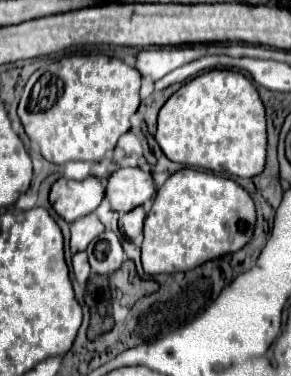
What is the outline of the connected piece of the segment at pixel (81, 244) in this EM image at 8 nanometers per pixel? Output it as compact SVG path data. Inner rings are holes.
M88 214L88 216L72 222L70 232L72 232L70 250L72 250L72 254L76 254L76 252L86 250L88 244L92 242L92 238L96 238L96 234L102 234L104 232L104 226L96 218L96 214Z

